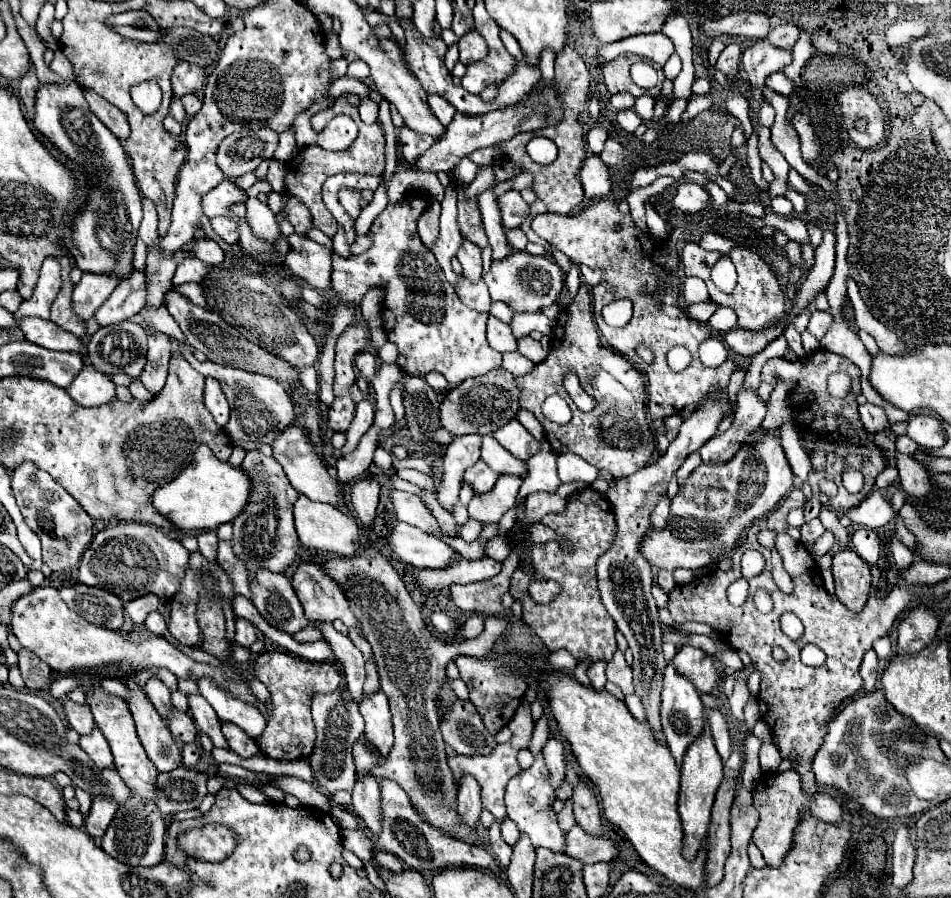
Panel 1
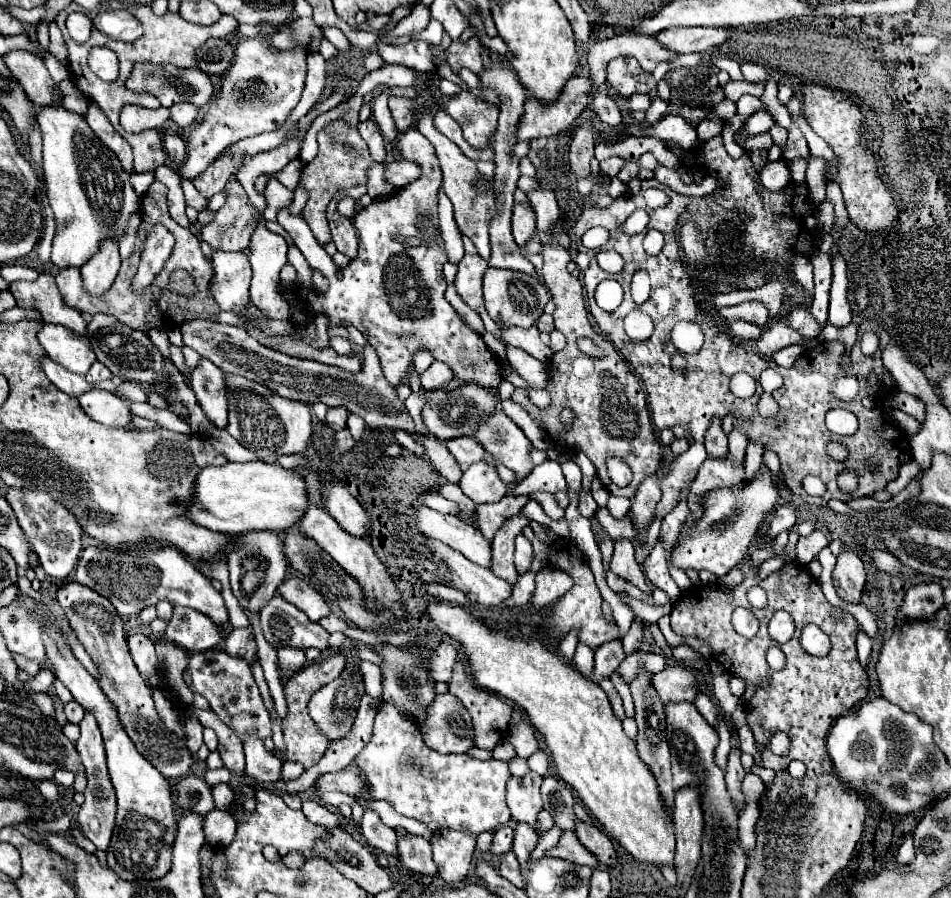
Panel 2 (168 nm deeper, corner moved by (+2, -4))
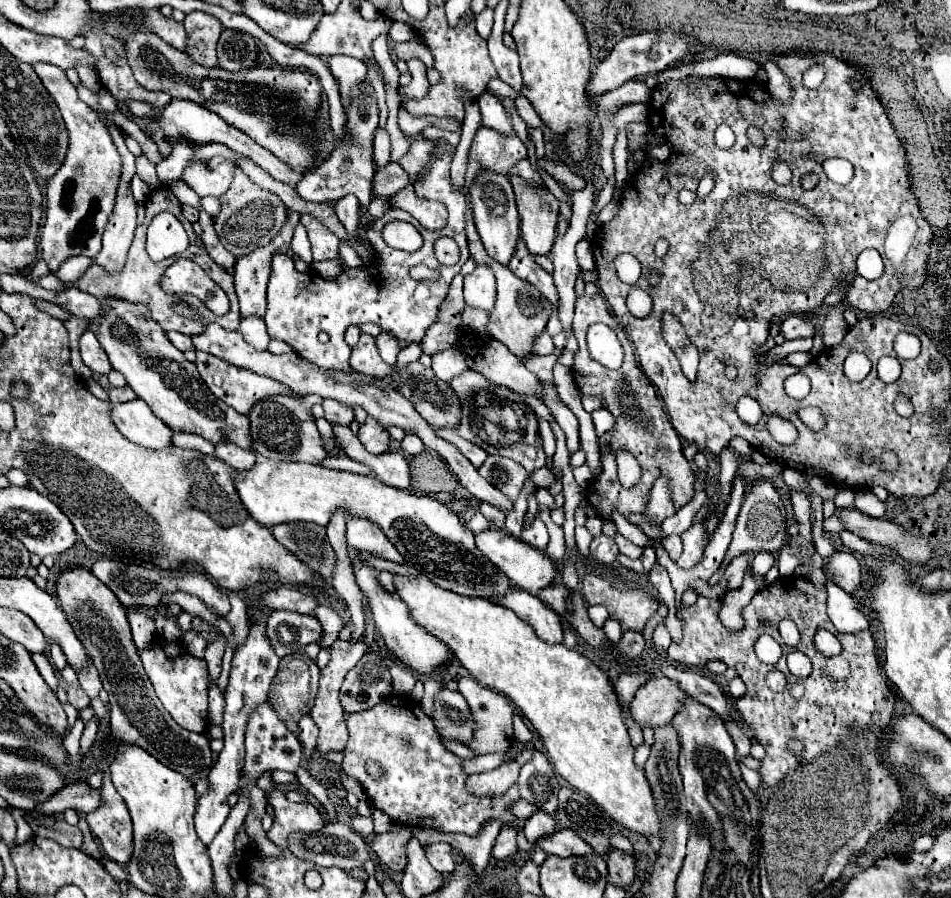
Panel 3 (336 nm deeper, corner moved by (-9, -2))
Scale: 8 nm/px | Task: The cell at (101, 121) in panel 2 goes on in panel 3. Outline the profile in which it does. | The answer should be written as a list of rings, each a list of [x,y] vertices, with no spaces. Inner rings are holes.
[[[139,155],[137,157],[137,175],[151,185],[151,189],[155,189],[159,185],[159,179],[157,179],[157,173],[155,173],[155,165],[145,157],[145,155]]]

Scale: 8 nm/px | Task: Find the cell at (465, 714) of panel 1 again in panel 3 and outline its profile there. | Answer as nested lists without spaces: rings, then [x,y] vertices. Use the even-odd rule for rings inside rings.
[[[447,687],[435,697],[433,723],[443,739],[453,739],[461,745],[467,745],[477,729],[465,697],[459,691],[451,691]]]

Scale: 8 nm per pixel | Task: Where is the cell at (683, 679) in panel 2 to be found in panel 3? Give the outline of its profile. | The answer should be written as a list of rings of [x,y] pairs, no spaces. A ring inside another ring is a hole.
[[[657,675],[649,679],[631,701],[631,715],[643,727],[649,723],[653,729],[669,723],[679,713],[687,695],[669,677]]]

